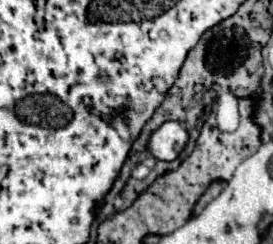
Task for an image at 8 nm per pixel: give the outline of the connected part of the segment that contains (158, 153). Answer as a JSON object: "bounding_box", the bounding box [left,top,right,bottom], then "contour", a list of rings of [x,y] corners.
{"bounding_box":[148,121,188,161],"contour":[[[166,121],[148,139],[148,153],[162,161],[174,161],[188,141],[186,129],[178,121]]]}

